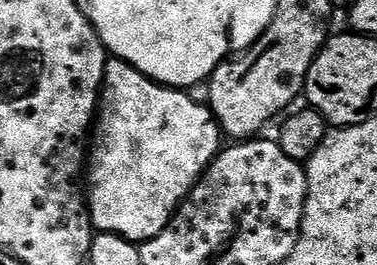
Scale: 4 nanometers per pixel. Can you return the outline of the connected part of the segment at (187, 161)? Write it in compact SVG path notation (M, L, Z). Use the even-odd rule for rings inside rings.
M108 57L103 73L103 89L99 96L97 107L97 117L93 123L93 141L89 146L89 161L85 166L85 206L91 215L91 224L96 231L104 234L116 234L122 238L136 244L148 242L153 236L157 236L171 222L176 210L183 205L184 198L190 194L195 183L203 176L203 171L211 165L211 161L221 149L221 131L218 122L211 114L210 105L202 106L193 100L182 89L163 86L159 82L154 82L151 78L146 78L140 70L133 68L128 62L121 61L120 58Z

